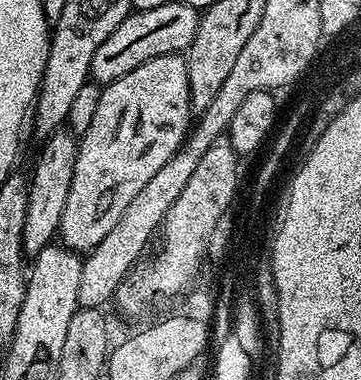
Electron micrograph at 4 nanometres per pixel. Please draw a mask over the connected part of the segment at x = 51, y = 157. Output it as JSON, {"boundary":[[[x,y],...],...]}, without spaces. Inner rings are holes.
{"boundary":[[[70,129],[53,131],[42,143],[35,167],[29,170],[27,183],[27,207],[25,208],[25,232],[23,233],[23,253],[34,256],[56,241],[61,224],[61,212],[65,212],[65,200],[69,200],[69,184],[73,184],[75,171],[76,135]]]}

